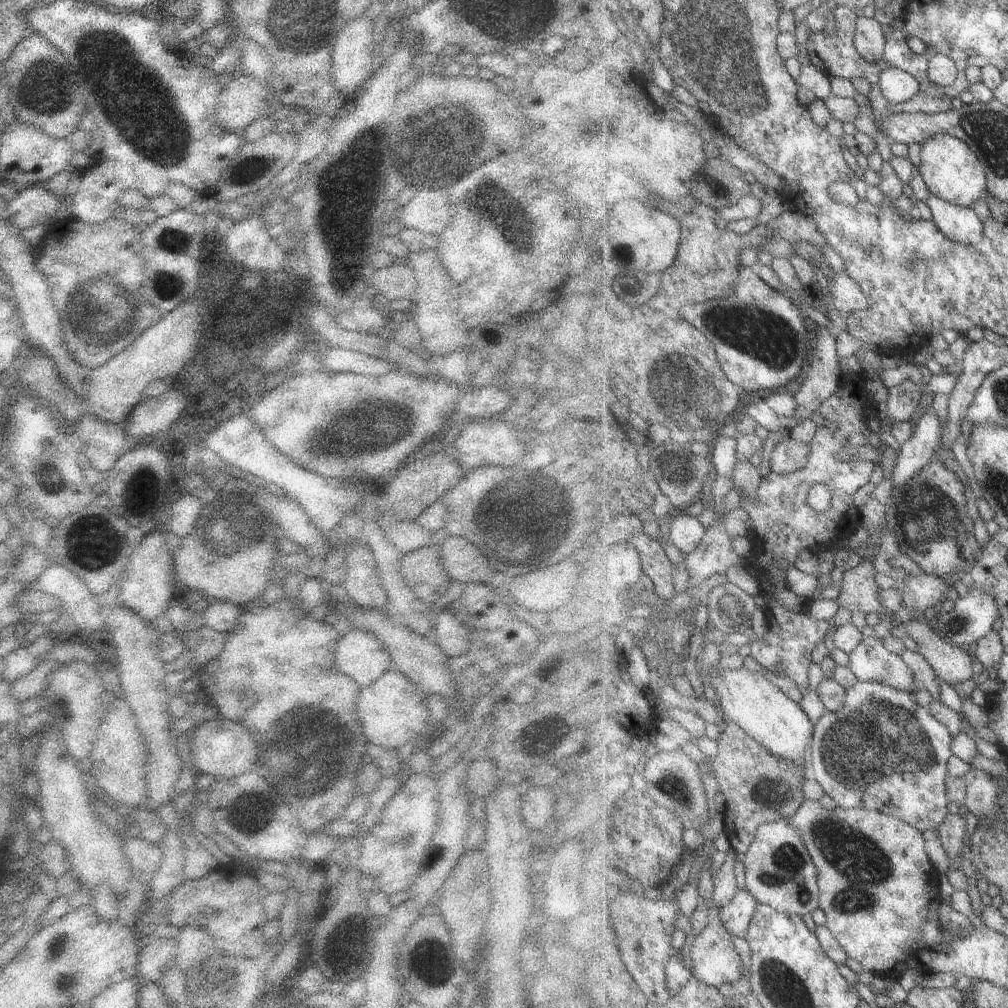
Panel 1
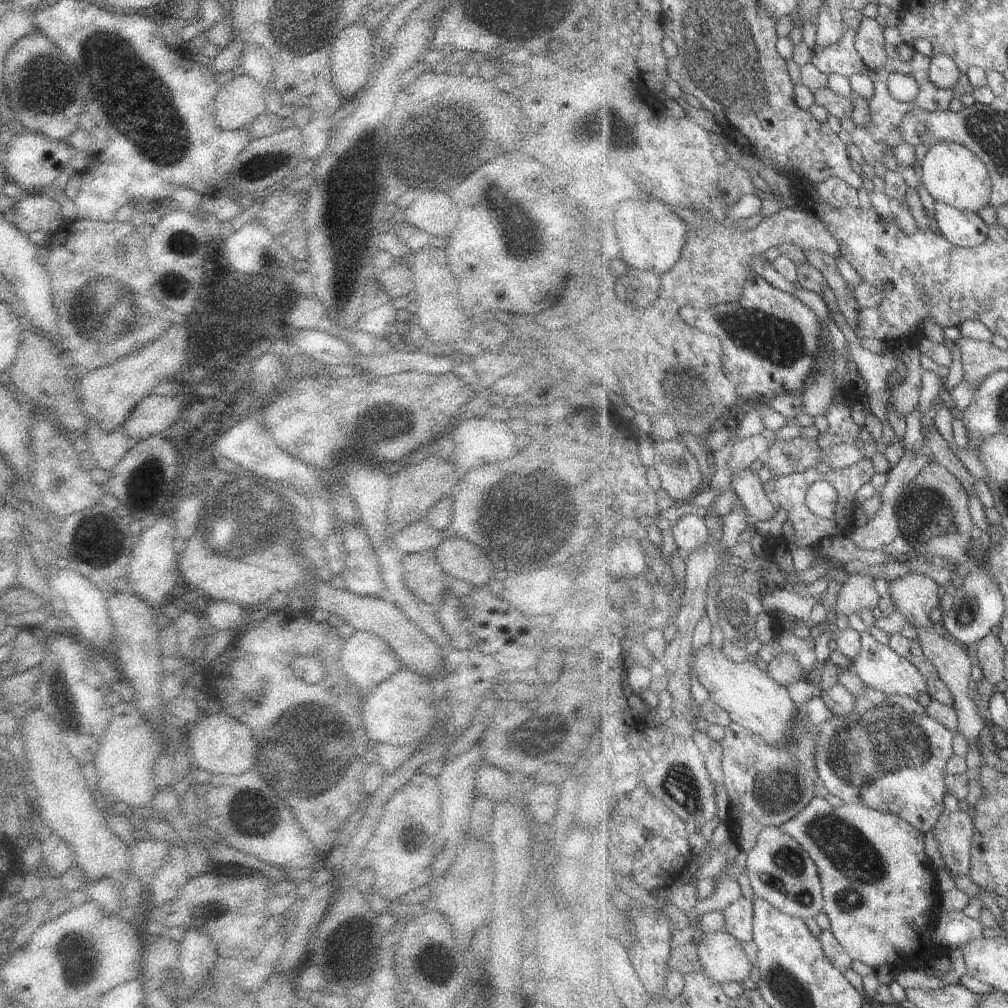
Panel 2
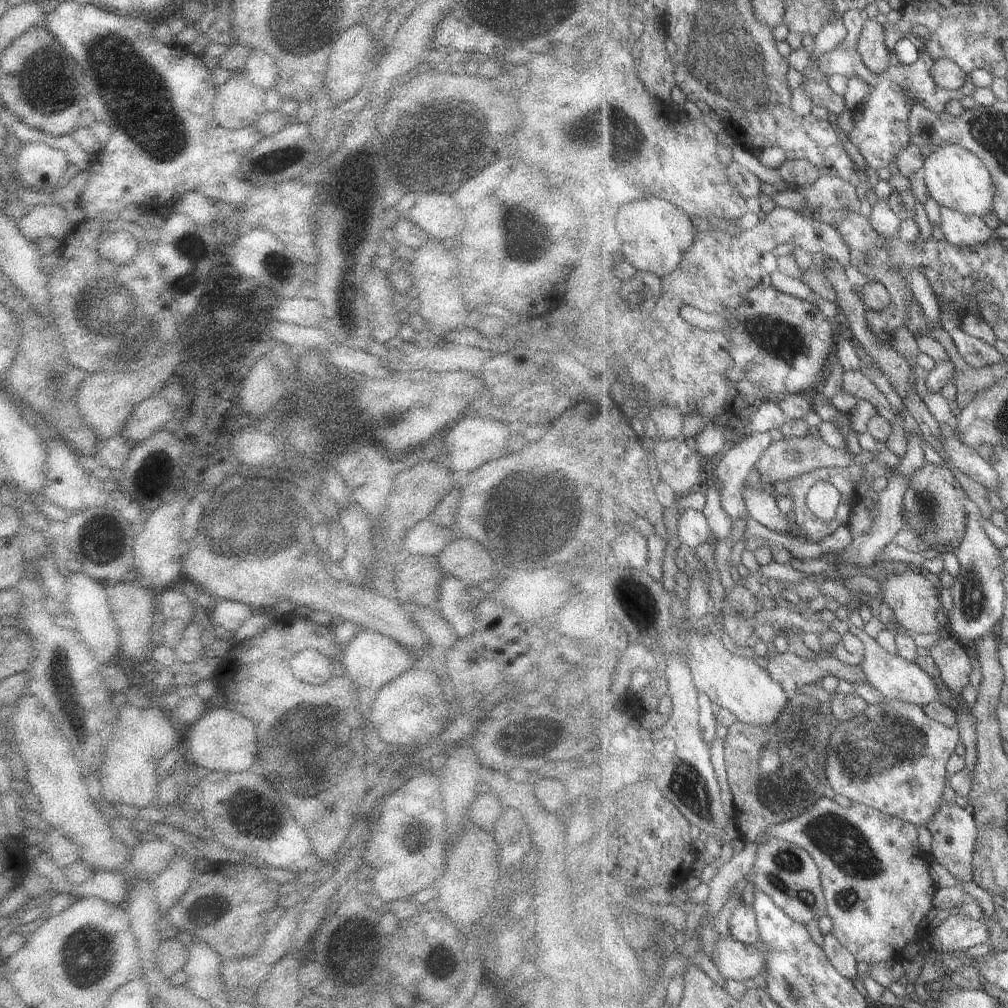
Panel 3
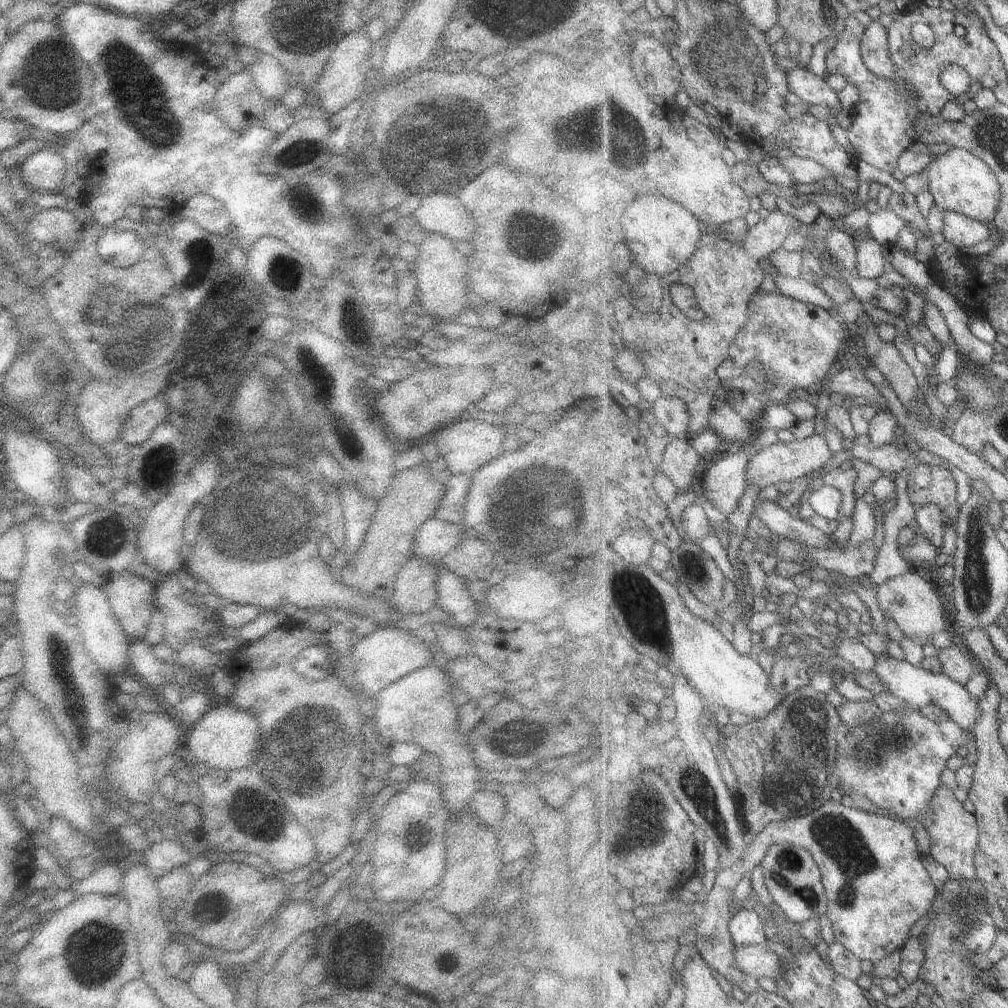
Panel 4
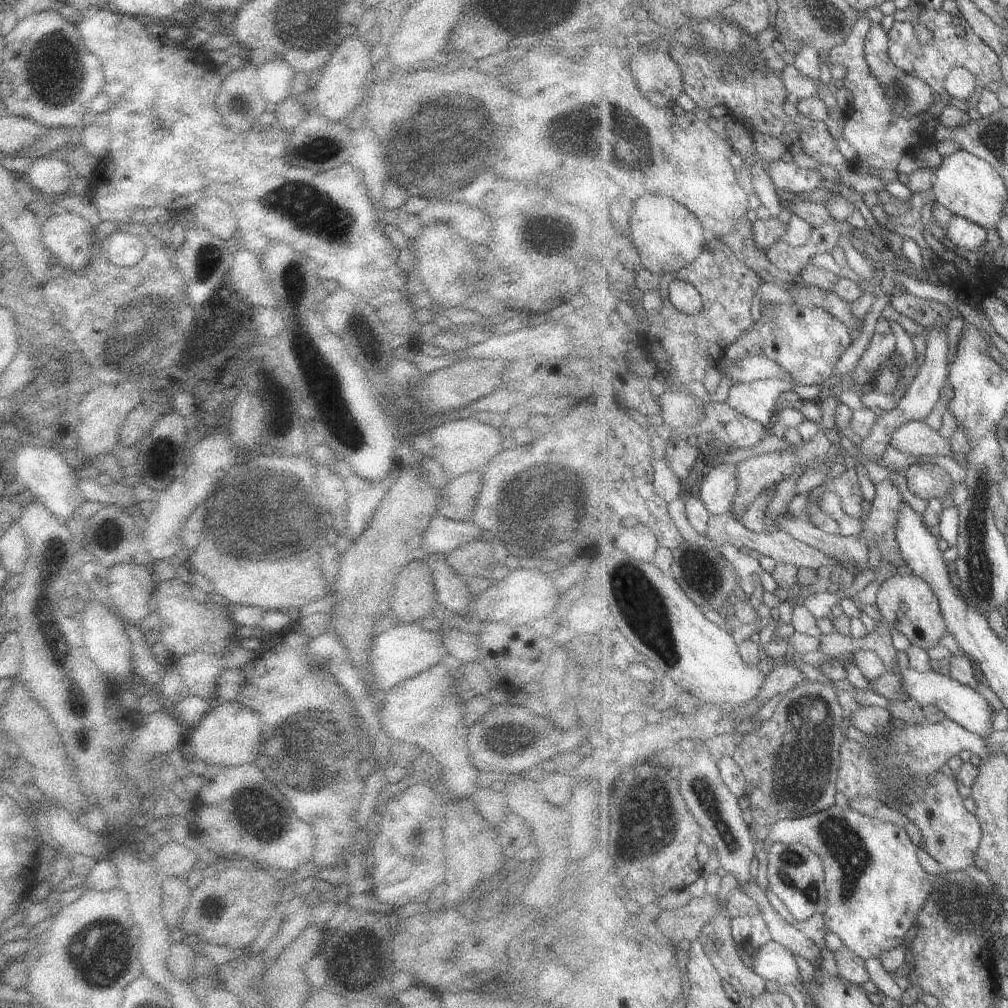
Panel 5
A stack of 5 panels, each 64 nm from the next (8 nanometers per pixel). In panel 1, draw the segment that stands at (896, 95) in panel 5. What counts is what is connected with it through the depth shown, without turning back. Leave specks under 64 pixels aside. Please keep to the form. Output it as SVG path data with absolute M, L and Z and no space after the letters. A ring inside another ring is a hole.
M862 14L857 17L854 46L867 62L881 59L886 42L883 26L875 18L865 18Z

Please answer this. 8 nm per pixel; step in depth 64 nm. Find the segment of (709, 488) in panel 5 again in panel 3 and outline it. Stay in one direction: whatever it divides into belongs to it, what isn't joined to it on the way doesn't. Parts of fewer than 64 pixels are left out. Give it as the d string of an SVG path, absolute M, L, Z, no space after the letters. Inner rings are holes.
M769 431L764 433L753 432L747 438L739 436L736 440L737 444L718 458L716 467L710 476L707 477L707 481L715 480L716 484L720 487L720 506L732 519L744 518L746 515L749 515L744 501L746 480L749 478L751 469L756 465L759 457L771 446L772 442L773 438L771 438Z

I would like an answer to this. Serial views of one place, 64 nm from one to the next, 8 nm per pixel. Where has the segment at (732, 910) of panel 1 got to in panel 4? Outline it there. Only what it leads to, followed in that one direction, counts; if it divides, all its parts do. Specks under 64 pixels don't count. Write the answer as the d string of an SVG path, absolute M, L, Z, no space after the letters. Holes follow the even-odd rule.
M739 910L728 924L735 945L758 945L768 941L765 925L756 910Z

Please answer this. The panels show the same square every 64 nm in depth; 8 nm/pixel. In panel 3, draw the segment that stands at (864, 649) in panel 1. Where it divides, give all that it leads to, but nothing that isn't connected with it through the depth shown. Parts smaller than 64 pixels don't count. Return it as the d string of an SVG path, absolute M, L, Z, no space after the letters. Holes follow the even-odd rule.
M851 625L849 629L855 632L865 645L865 660L861 665L865 671L867 682L880 690L885 697L889 699L901 699L914 705L924 707L935 701L941 701L940 682L933 678L932 674L925 672L917 663L904 659L898 654L889 654L885 648L875 641L875 637L869 636L863 629L857 629Z

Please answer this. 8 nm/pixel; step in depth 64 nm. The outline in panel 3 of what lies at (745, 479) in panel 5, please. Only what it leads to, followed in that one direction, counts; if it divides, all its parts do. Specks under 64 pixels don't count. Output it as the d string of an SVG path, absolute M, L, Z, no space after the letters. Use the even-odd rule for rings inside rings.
M808 434L802 438L785 437L780 441L773 441L759 457L754 468L760 477L764 477L766 482L773 486L779 480L794 479L821 467L847 467L852 464L852 455L849 446L846 445L844 449L831 448L820 435Z

